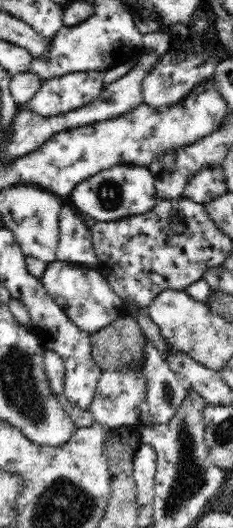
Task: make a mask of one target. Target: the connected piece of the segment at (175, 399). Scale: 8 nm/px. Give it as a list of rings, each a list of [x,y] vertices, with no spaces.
[[[152,341],[145,342],[146,400],[145,409],[152,415],[154,424],[168,422],[180,408],[190,387],[183,384],[177,373],[170,370],[168,361],[160,354]]]

